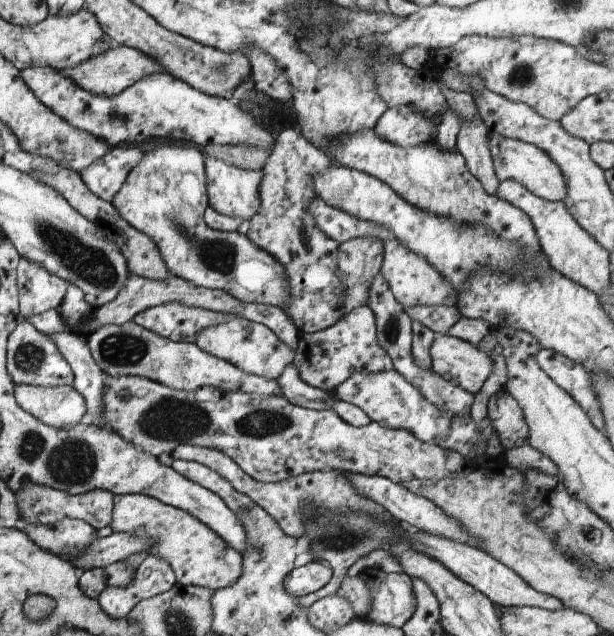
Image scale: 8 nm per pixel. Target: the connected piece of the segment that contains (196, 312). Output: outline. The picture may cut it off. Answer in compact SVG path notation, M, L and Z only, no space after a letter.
M167 302L158 306L145 308L143 311L140 311L139 313L137 313L137 315L133 317L133 320L137 325L140 325L145 329L148 329L149 331L155 332L157 333L157 335L166 337L171 341L189 342L193 344L195 341L197 332L199 330L222 324L223 322L232 320L233 318L239 318L239 317L235 317L235 315L227 312L223 313L223 312L211 311L210 309L202 308L201 306L197 306L197 307L186 306L185 304L182 304L179 302Z

